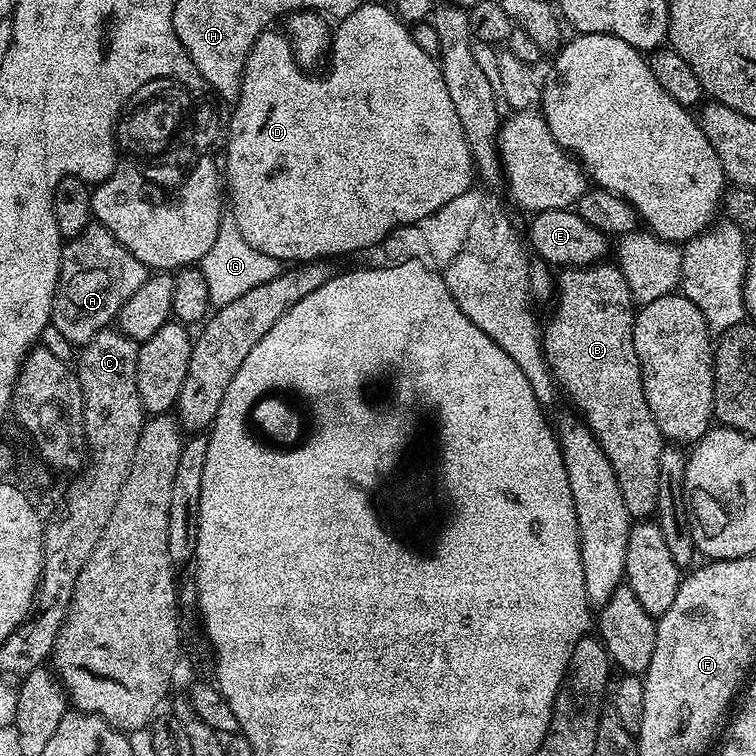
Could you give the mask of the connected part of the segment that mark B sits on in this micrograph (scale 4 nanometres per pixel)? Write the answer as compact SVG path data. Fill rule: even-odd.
M601 262L598 264L589 264L587 268L565 267L561 276L557 275L554 280L556 309L552 312L552 317L548 320L548 325L542 328L542 347L544 349L544 359L548 365L548 371L552 373L552 379L562 389L566 395L572 399L572 404L577 408L575 411L582 417L583 423L588 425L592 431L592 436L600 443L614 474L618 478L618 486L622 490L622 502L626 502L626 510L629 517L648 518L655 513L656 503L658 502L658 486L662 479L660 473L660 459L664 456L664 447L666 441L664 435L658 430L654 422L654 414L650 414L650 406L646 402L644 393L644 383L640 373L640 363L634 354L634 334L632 333L632 321L634 319L634 303L632 301L631 290L628 288L629 277L615 263Z

